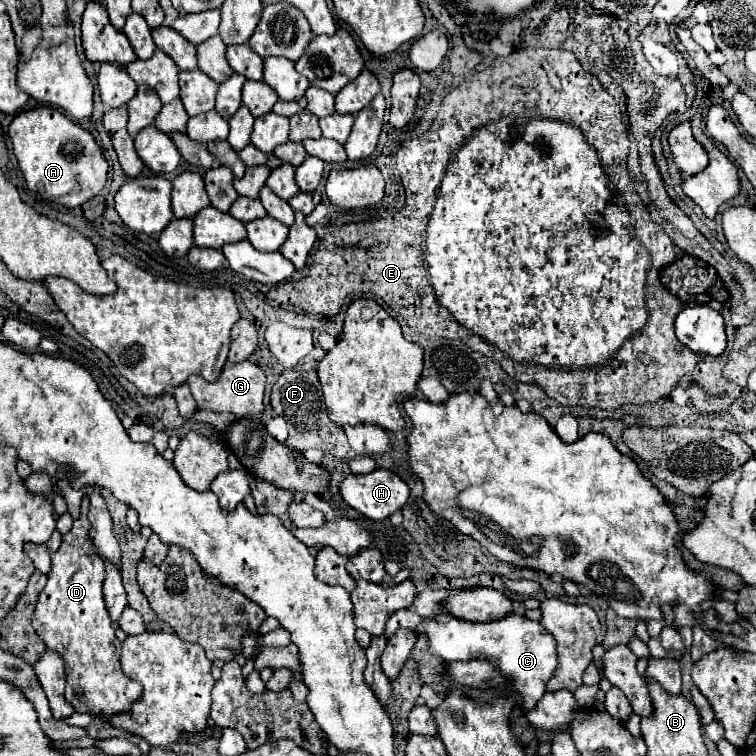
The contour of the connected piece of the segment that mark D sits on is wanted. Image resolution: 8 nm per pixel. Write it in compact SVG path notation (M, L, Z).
M82 499L80 517L72 529L62 535L60 549L52 555L52 569L46 587L38 595L32 615L32 627L46 647L64 659L66 667L66 701L80 713L98 715L130 711L130 703L142 695L142 685L122 673L120 641L114 633L114 623L104 607L104 561L96 555L88 537L90 521L86 517L90 499Z

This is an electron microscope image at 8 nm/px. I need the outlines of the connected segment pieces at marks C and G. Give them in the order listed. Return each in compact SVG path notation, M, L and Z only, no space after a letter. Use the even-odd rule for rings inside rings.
M506 613L498 621L490 623L468 623L460 619L440 623L428 617L416 627L416 632L426 634L428 651L444 661L470 661L476 657L486 657L490 663L494 663L498 673L508 679L508 687L522 697L524 711L532 711L544 697L546 683L558 665L554 637L550 637L550 633L546 633L538 621L530 621L526 615Z
M242 361L242 363L226 363L222 375L218 377L218 381L208 383L202 377L188 377L188 387L198 403L200 409L208 409L208 411L216 411L216 413L232 413L236 417L246 417L246 415L254 415L254 413L262 413L264 411L264 385L266 385L266 375L262 373L262 369L250 361Z

